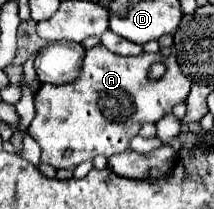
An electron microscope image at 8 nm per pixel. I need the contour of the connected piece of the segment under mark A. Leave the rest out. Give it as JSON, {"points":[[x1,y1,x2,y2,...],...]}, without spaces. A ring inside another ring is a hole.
{"points":[[93,46,87,50,81,66,79,78,75,78,69,84,41,84,35,92,35,108,37,114,29,126,29,136,39,144,41,148,41,162,53,166,55,170,67,168,75,170,81,162,93,160,95,156,103,154,105,158,113,154,121,154,129,148,129,140,137,136,141,126,145,124,157,124,165,114,173,112,173,106,187,100,191,92,191,82,187,76,183,76,175,54,161,56,161,54,139,54,139,56,119,56,105,46],[153,62,163,62,167,66,167,72,161,80,151,82,147,80,147,70],[65,150,71,150,73,154,69,158,63,156]]}

